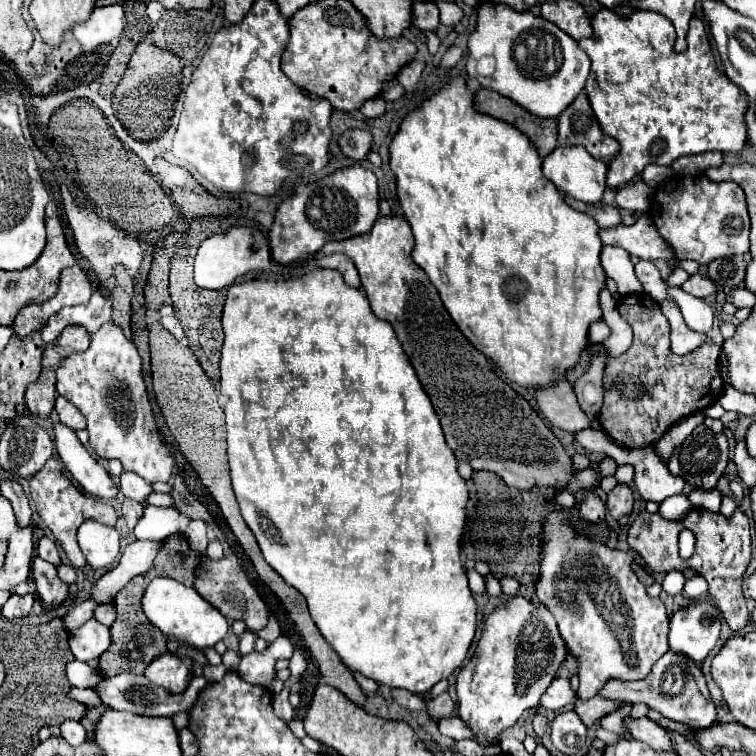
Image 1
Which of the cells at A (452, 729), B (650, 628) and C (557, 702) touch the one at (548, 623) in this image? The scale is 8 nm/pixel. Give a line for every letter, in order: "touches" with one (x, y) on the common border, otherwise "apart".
A: touches (467, 724)
B: touches (557, 625)
C: touches (544, 690)

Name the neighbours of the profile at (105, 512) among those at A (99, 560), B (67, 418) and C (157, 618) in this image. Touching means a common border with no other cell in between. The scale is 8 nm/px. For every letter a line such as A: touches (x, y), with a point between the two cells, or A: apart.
A: touches (79, 527)
B: apart
C: apart

